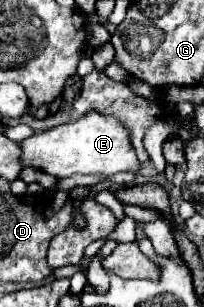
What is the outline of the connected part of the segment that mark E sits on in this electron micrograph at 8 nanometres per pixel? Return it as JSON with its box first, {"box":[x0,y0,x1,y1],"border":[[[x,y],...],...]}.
{"box":[20,112,140,178],"border":[[[88,112],[78,122],[62,124],[46,132],[34,134],[32,138],[20,142],[24,166],[40,168],[56,178],[68,178],[72,174],[104,174],[106,178],[118,172],[140,172],[140,162],[136,158],[130,128],[112,114]]]}

